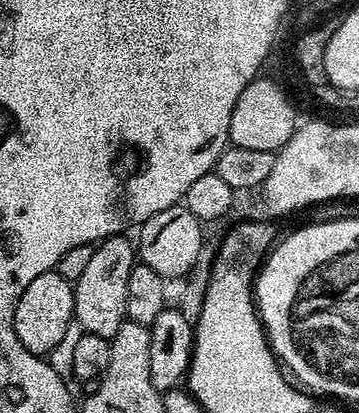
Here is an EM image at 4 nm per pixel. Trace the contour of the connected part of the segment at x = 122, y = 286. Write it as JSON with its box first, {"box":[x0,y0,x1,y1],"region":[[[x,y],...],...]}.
{"box":[75,236,137,340],"region":[[[112,236],[95,246],[85,272],[75,281],[75,317],[84,331],[110,340],[125,321],[125,296],[129,292],[129,272],[137,265],[137,246],[127,236]]]}

